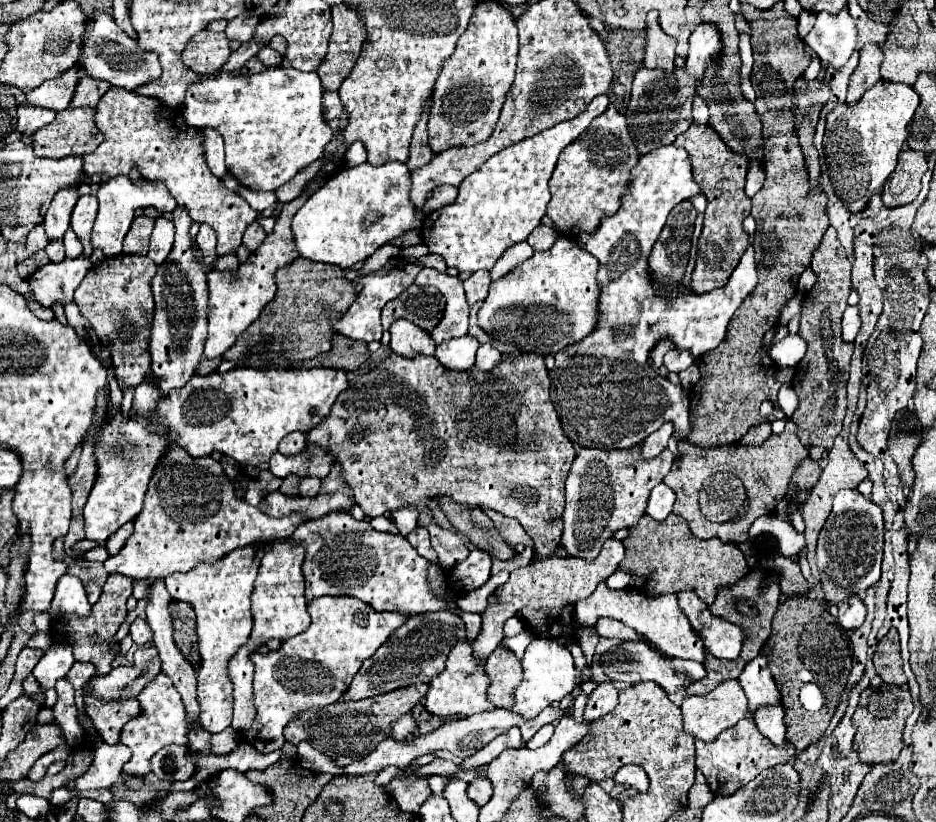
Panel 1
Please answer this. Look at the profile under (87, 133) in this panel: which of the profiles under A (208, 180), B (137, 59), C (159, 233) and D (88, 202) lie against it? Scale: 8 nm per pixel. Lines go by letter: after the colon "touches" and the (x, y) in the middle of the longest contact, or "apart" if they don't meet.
A: touches (99, 131)
B: apart
C: apart
D: apart

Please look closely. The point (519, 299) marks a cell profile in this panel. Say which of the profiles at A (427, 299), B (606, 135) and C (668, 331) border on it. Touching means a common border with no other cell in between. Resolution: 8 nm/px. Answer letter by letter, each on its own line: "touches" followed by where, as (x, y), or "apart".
A: apart
B: touches (568, 238)
C: touches (598, 295)

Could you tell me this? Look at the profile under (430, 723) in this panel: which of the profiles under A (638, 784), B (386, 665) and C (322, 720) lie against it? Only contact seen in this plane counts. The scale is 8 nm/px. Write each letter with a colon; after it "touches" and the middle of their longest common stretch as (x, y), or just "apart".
A: apart
B: apart
C: touches (415, 704)

